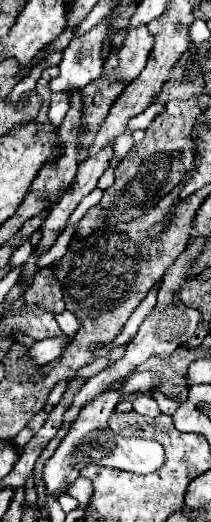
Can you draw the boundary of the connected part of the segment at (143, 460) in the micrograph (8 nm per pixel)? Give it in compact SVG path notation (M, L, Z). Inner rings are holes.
M134 370L120 388L116 390L104 390L100 392L96 398L92 398L78 414L76 422L70 426L68 434L64 436L64 440L60 442L60 446L56 448L54 456L48 460L48 464L44 466L44 482L50 494L58 496L62 492L66 492L68 484L74 482L78 478L78 472L96 462L102 466L112 466L112 468L122 468L134 474L152 474L158 472L164 464L164 448L156 442L156 440L146 440L146 438L122 438L118 436L110 426L108 426L108 418L112 414L112 408L128 398L134 392L140 394L148 394L150 390L154 390L154 382L160 380L160 374L154 370Z

